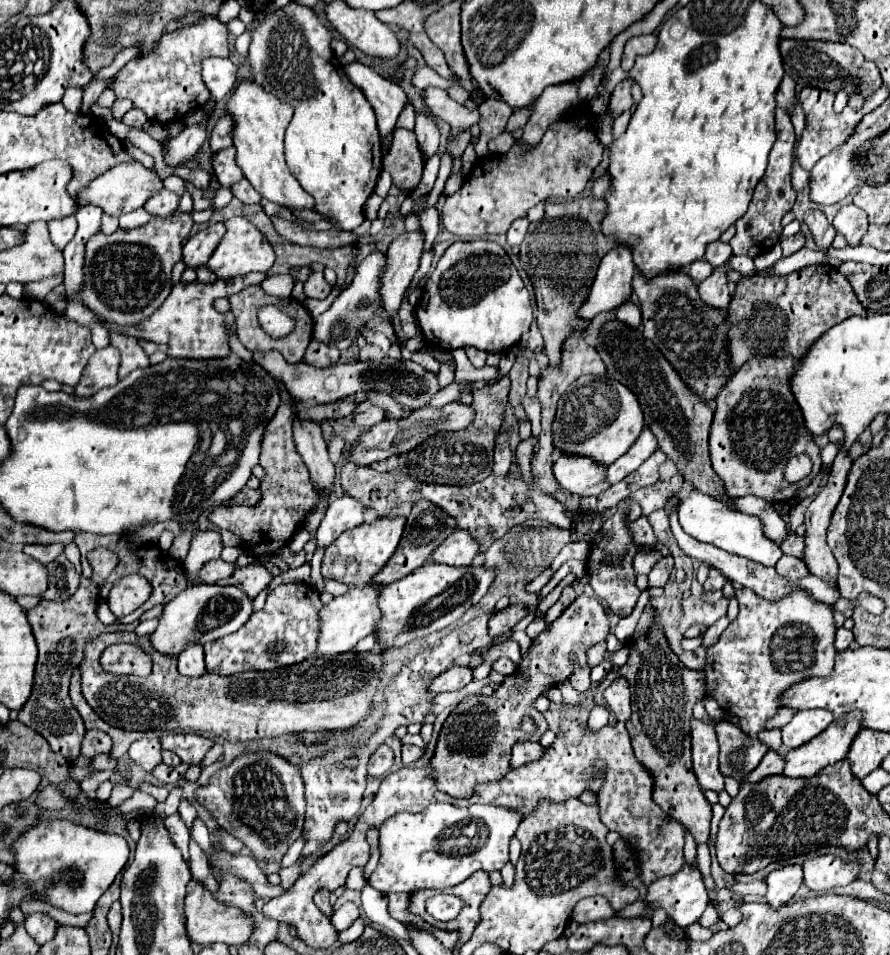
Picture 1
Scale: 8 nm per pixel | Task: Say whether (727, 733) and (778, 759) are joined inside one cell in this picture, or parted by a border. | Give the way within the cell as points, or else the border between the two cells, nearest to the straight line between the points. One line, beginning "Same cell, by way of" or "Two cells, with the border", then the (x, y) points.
Two cells, with the border (745, 778), (750, 772), (754, 771), (754, 768), (760, 764), (762, 758), (764, 758), (769, 750)

